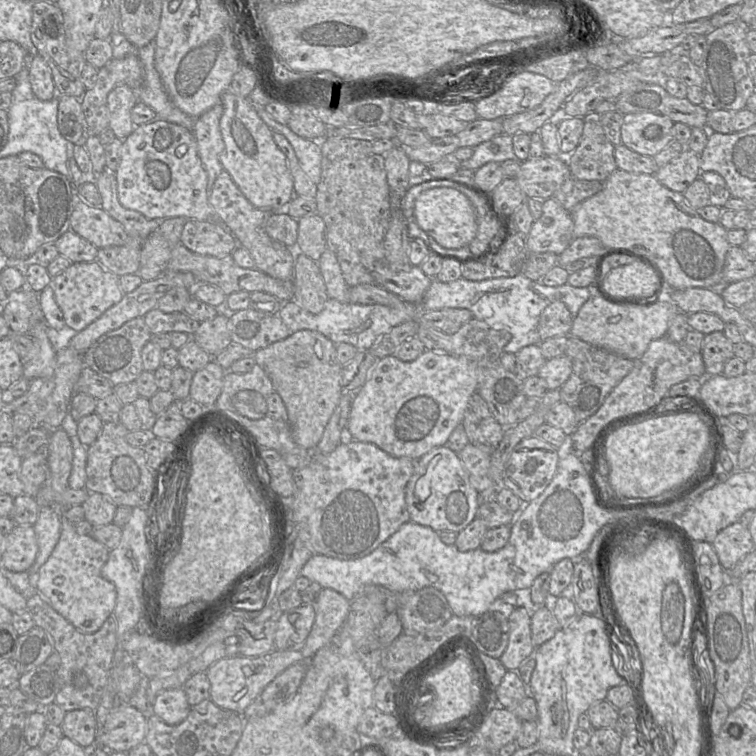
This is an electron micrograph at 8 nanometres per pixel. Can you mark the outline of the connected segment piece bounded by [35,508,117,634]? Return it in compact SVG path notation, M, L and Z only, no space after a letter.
M58 509L62 527L60 537L51 555L35 575L36 589L75 628L83 634L92 634L113 615L116 605L116 588L101 575L110 550L91 535L78 534L75 525L65 518L65 510Z

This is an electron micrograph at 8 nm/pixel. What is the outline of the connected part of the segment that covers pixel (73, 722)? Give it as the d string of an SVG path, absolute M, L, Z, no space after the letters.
M78 709L66 712L60 725L63 736L70 738L84 749L96 744L97 721L95 710Z

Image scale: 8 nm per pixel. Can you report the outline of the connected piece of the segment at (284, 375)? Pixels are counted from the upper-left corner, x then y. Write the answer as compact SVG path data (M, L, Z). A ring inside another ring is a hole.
M300 330L257 350L254 360L271 379L286 406L294 442L315 451L342 395L343 366L337 360L336 344L317 331Z

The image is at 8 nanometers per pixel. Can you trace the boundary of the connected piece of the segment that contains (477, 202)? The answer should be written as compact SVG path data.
M433 179L431 181L424 181L424 192L436 187L450 187L454 188L468 197L474 211L477 223L477 233L475 238L468 245L471 253L479 253L483 251L491 240L497 235L499 225L496 218L490 212L487 204L481 196L470 190L466 185L452 181L450 179Z

